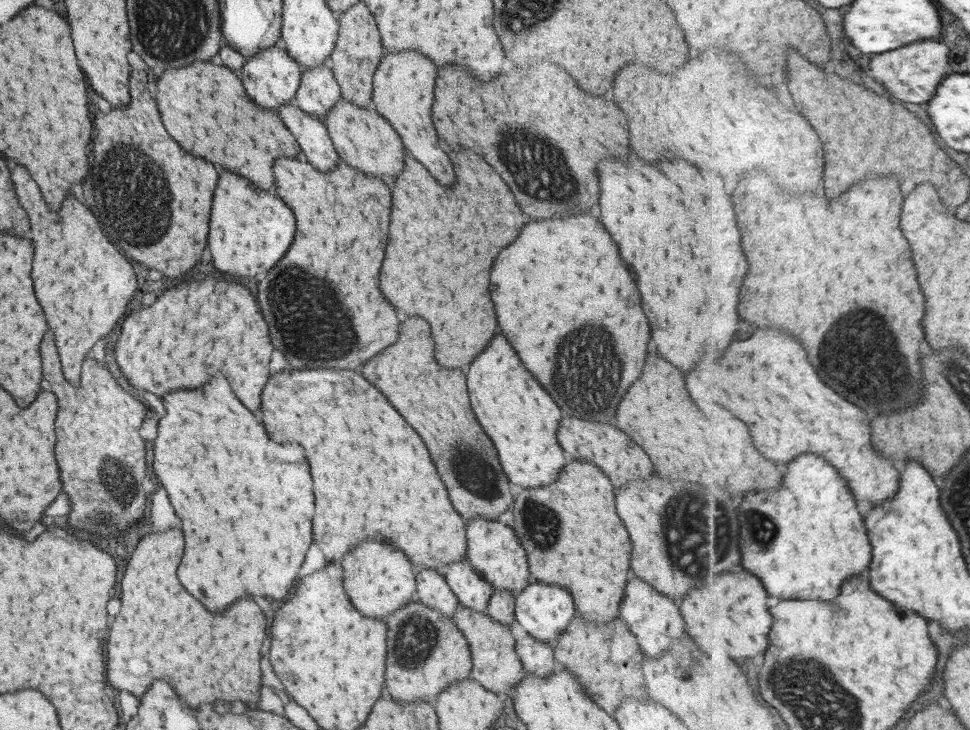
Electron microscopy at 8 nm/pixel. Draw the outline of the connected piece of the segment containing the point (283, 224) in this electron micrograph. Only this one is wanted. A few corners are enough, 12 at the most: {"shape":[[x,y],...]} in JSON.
{"shape":[[222,172],[208,248],[216,270],[254,278],[294,240],[276,196]]}

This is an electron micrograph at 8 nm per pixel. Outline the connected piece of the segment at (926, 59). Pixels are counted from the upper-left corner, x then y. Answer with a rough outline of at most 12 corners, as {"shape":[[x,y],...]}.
{"shape":[[914,42],[872,62],[872,76],[904,102],[934,98],[950,46]]}

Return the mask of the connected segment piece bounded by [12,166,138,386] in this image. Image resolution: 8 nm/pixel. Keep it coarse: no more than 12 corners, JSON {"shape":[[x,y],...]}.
{"shape":[[26,168],[36,298],[64,376],[126,316],[138,282],[90,208],[52,214]]}

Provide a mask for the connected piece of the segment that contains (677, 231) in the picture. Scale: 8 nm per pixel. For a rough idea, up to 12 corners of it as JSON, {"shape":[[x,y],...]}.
{"shape":[[600,164],[600,222],[660,356],[740,330],[750,262],[720,176]]}

